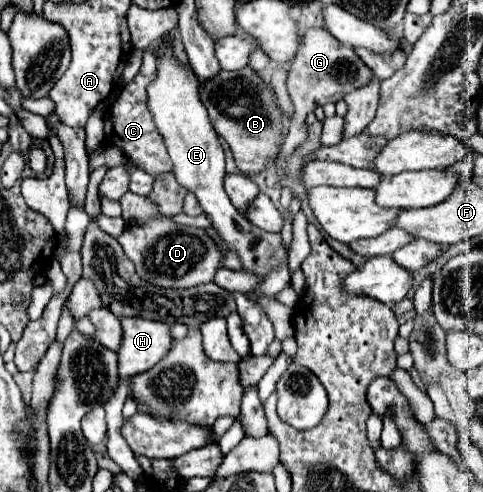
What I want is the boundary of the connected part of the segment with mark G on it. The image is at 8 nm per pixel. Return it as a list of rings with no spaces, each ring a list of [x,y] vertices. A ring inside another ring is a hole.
[[[308,28],[304,32],[302,44],[298,46],[296,56],[288,66],[288,94],[296,108],[296,118],[290,123],[289,131],[281,148],[281,164],[283,164],[307,138],[306,114],[316,106],[324,106],[326,102],[338,102],[354,88],[366,84],[372,72],[354,52],[354,48],[340,44],[330,32],[324,28]]]

